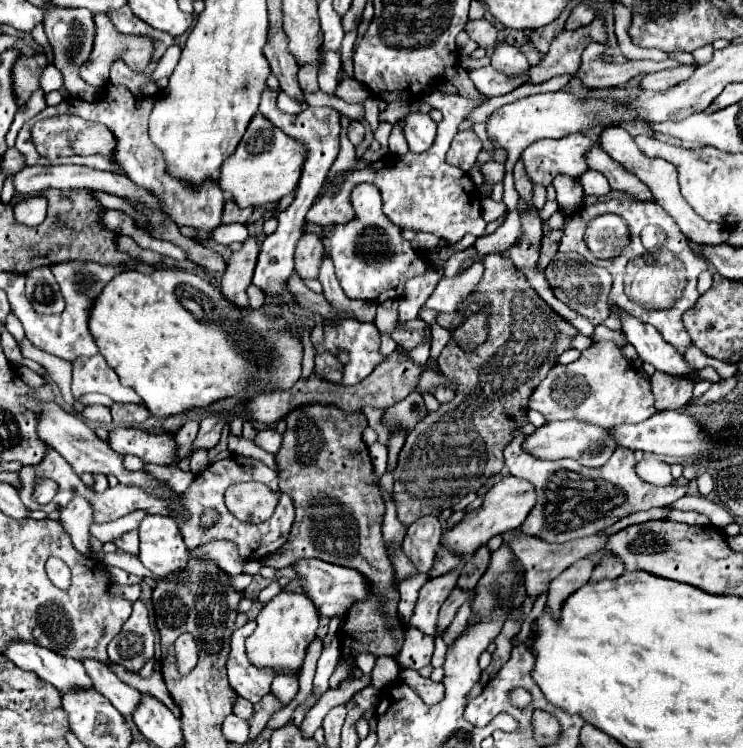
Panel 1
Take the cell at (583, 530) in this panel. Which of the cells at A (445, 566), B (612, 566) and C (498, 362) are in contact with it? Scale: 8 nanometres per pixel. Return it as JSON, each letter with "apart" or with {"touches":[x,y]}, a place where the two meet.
{"A":"apart","B":"apart","C":{"touches":[504,449]}}

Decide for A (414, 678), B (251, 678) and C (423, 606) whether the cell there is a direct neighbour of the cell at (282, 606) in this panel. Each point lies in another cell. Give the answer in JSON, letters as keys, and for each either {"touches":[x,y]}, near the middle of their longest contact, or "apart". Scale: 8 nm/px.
{"A":"apart","B":{"touches":[247,656]},"C":"apart"}

